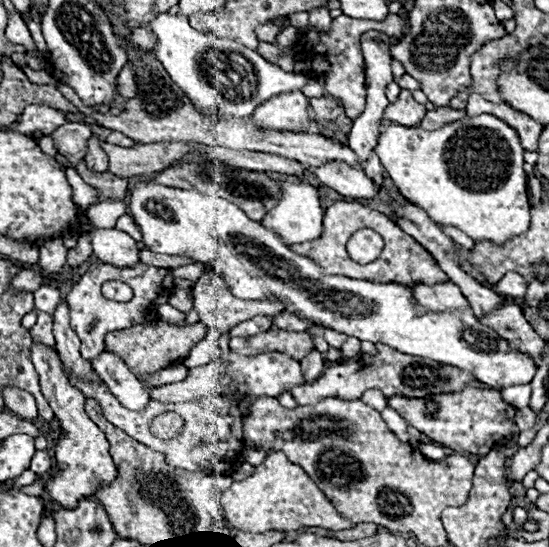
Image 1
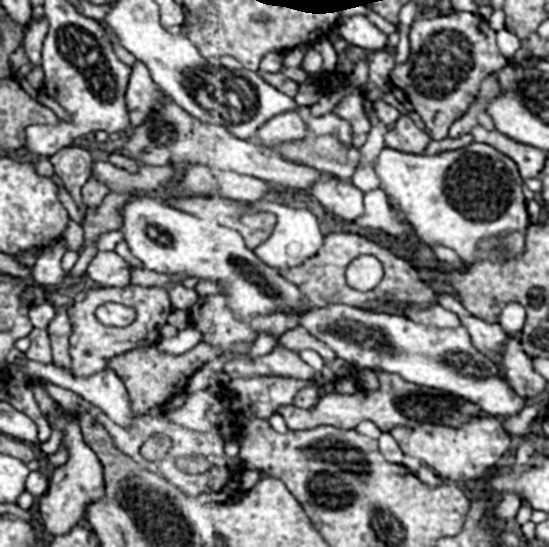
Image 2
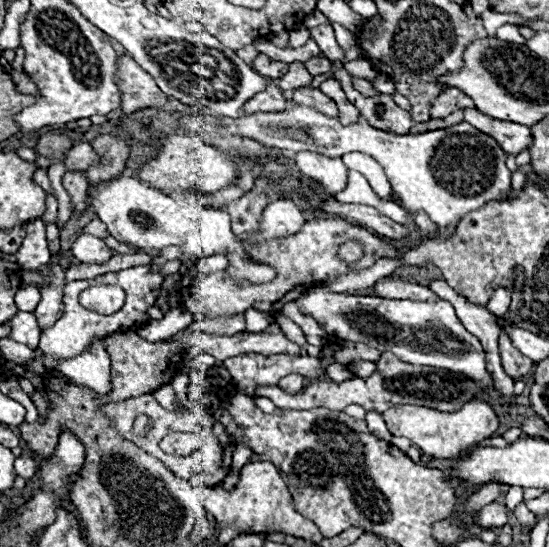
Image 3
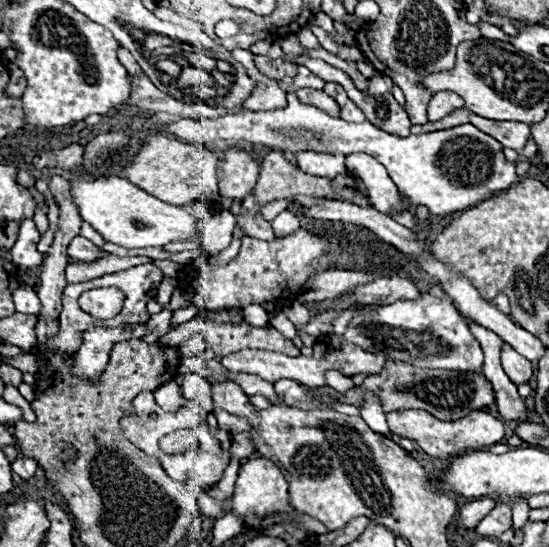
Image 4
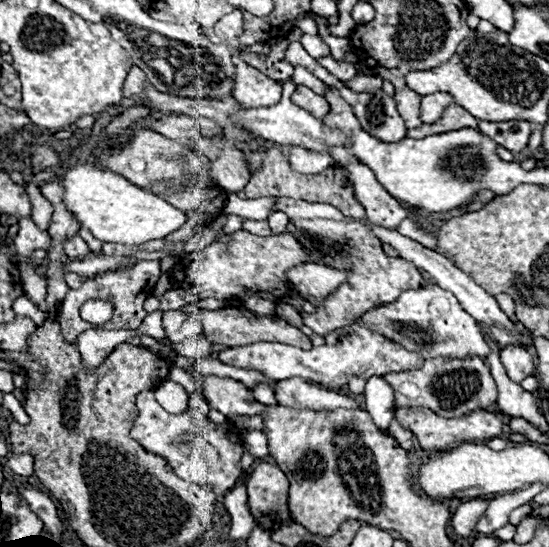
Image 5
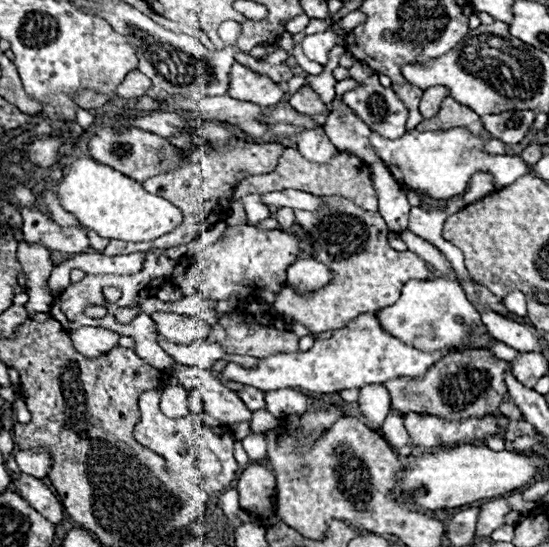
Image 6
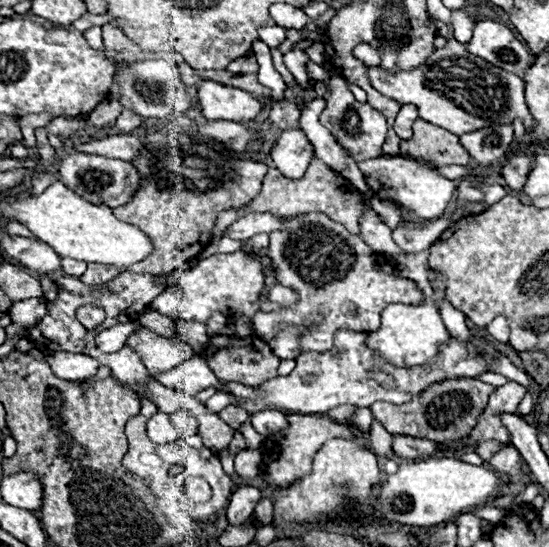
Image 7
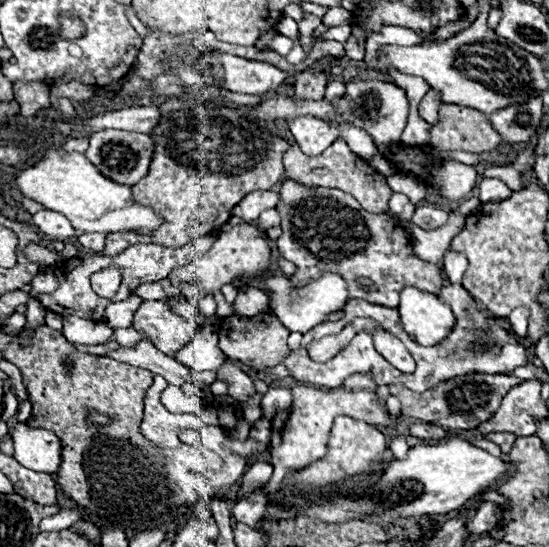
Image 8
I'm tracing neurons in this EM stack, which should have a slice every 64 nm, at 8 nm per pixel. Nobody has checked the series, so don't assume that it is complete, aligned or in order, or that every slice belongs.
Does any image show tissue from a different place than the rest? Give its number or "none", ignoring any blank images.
none

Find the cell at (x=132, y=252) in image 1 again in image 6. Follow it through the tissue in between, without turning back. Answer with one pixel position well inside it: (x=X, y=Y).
(x=40, y=230)

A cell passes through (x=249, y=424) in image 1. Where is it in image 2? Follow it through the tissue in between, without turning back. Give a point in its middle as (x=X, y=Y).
(x=377, y=505)

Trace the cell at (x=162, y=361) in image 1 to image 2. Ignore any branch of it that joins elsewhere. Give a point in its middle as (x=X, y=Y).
(x=151, y=377)

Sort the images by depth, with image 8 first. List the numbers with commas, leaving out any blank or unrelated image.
8, 7, 6, 5, 4, 3, 2, 1

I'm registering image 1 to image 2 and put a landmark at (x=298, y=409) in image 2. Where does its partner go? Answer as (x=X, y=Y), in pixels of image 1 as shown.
(x=302, y=384)

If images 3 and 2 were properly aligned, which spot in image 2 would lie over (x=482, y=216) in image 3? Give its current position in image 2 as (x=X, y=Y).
(x=497, y=238)

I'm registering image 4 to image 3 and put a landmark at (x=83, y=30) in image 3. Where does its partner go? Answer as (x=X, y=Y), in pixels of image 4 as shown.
(x=85, y=28)

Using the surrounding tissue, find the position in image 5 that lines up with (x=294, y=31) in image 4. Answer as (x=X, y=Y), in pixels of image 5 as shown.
(x=289, y=31)

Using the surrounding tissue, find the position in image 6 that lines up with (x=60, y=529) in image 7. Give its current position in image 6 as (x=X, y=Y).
(x=73, y=499)

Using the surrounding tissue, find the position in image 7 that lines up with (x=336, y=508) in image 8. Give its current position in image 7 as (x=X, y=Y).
(x=330, y=524)

